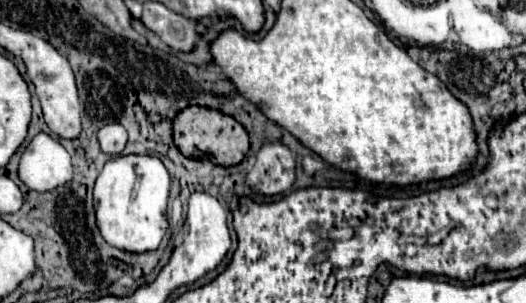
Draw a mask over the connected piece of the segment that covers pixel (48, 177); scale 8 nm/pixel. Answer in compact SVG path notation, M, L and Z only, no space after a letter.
M40 132L22 152L18 178L36 192L64 186L72 180L70 154L58 140Z

